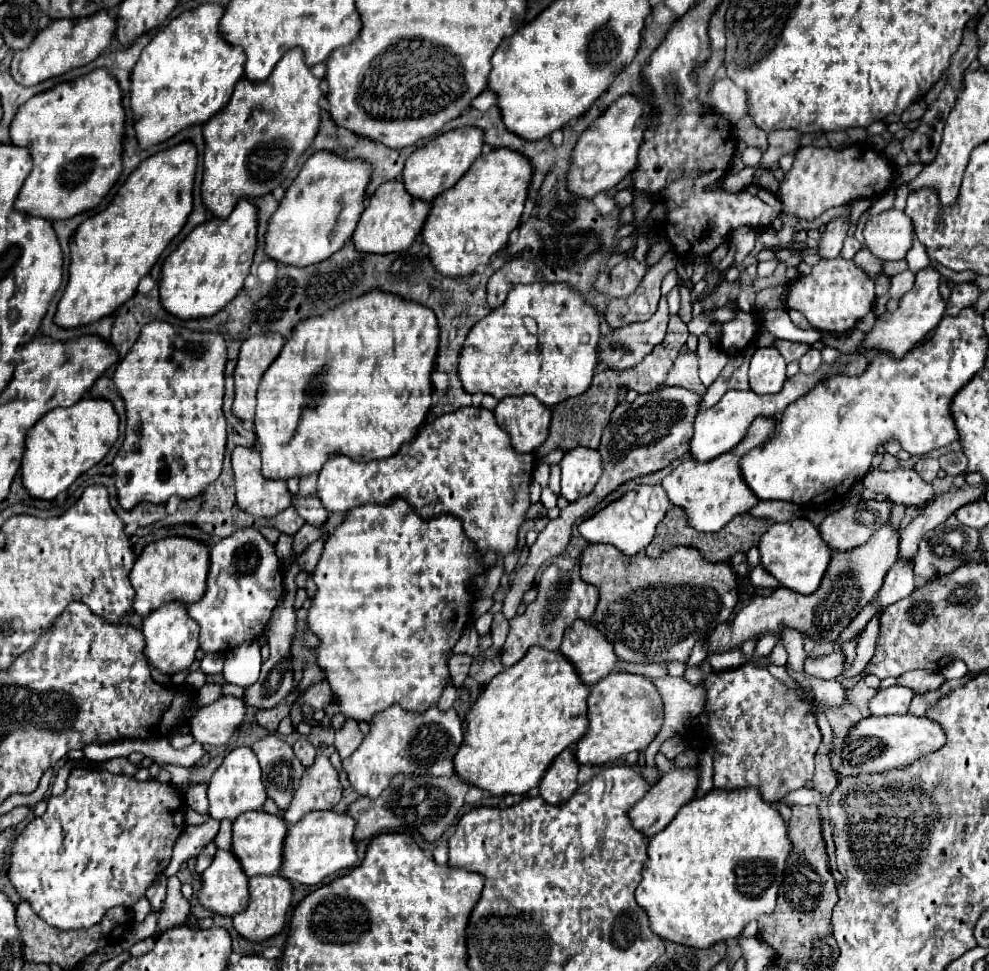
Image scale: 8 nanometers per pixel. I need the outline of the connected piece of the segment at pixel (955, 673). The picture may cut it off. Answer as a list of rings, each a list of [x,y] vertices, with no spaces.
[[[959,660],[953,661],[942,670],[944,676],[948,680],[953,677],[962,677],[964,675],[964,671],[968,671],[967,666],[964,662]]]

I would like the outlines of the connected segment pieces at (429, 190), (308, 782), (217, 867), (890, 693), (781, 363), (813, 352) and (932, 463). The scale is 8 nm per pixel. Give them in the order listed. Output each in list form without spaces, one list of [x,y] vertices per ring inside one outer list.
[[[463,126],[439,134],[437,138],[427,142],[423,148],[417,148],[415,154],[407,158],[401,174],[405,190],[413,198],[431,202],[435,196],[439,196],[441,192],[455,186],[455,182],[459,182],[459,178],[469,170],[473,160],[481,154],[481,148],[483,148],[483,138],[479,138],[479,130],[475,130],[473,126]]]
[[[317,756],[313,766],[303,772],[301,786],[295,792],[289,808],[281,810],[281,816],[285,822],[295,824],[307,812],[333,810],[333,806],[341,800],[341,792],[343,788],[329,758]]]
[[[217,850],[211,866],[201,874],[197,900],[213,914],[235,916],[247,908],[247,880],[233,854],[229,850]]]
[[[891,686],[881,688],[869,702],[869,710],[873,716],[885,716],[885,714],[907,714],[907,708],[911,704],[913,690],[905,686]]]
[[[757,348],[749,366],[749,386],[755,394],[777,394],[785,384],[785,358],[777,348]]]
[[[811,348],[799,362],[801,362],[801,372],[803,374],[813,374],[821,366],[821,362],[823,362],[821,360],[821,352],[817,348]]]
[[[925,456],[925,458],[919,458],[919,460],[917,460],[915,470],[921,474],[921,478],[923,478],[925,482],[933,482],[933,480],[937,478],[937,472],[939,472],[939,462],[937,462],[937,458]]]

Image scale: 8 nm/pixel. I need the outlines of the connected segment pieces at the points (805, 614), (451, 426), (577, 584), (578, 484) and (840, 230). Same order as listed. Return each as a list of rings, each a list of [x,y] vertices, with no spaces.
[[[889,522],[875,530],[875,534],[861,546],[839,552],[831,552],[831,562],[827,566],[827,572],[821,580],[821,586],[809,594],[795,594],[793,590],[779,588],[773,590],[769,596],[757,596],[747,608],[739,610],[733,618],[733,622],[725,622],[723,626],[715,628],[709,638],[707,646],[709,652],[715,650],[729,650],[739,648],[749,638],[761,638],[765,632],[781,634],[781,628],[795,628],[799,632],[807,632],[811,638],[829,638],[837,640],[843,628],[849,626],[849,622],[873,600],[873,596],[881,590],[883,578],[887,570],[891,568],[891,562],[899,556],[899,530],[895,530]]]
[[[469,406],[469,408],[457,410],[457,412],[451,412],[451,414],[443,414],[443,416],[439,416],[439,418],[435,418],[435,420],[427,422],[427,424],[417,432],[417,436],[415,436],[411,442],[403,444],[401,450],[399,450],[397,454],[393,454],[391,458],[373,460],[373,462],[353,462],[353,460],[347,458],[347,456],[335,456],[335,458],[331,458],[331,460],[327,462],[327,466],[323,466],[323,470],[319,472],[317,494],[319,494],[321,502],[323,502],[323,506],[325,506],[329,512],[335,512],[335,514],[349,512],[351,508],[361,506],[361,504],[367,504],[367,502],[371,502],[371,504],[387,504],[387,502],[391,502],[391,500],[395,500],[395,498],[403,498],[403,500],[405,500],[407,504],[411,504],[423,518],[431,518],[431,516],[437,516],[437,514],[441,514],[441,512],[457,514],[457,516],[461,518],[461,522],[463,522],[465,534],[477,544],[477,548],[479,548],[481,554],[485,554],[487,550],[493,550],[495,554],[509,554],[509,552],[513,552],[515,546],[517,546],[517,530],[519,530],[519,526],[525,522],[525,512],[529,510],[529,484],[531,484],[531,478],[533,478],[533,476],[531,476],[531,474],[533,474],[533,458],[535,458],[533,454],[515,454],[515,450],[511,450],[511,440],[507,438],[507,432],[497,426],[493,412],[489,412],[489,410],[485,410],[485,408],[473,408],[473,406]]]
[[[557,556],[541,574],[539,586],[537,586],[537,598],[533,604],[527,606],[527,610],[515,618],[509,620],[511,630],[507,636],[507,642],[501,650],[501,662],[505,668],[517,664],[531,646],[539,646],[545,650],[557,652],[563,640],[563,632],[571,622],[575,620],[589,620],[595,614],[595,606],[599,602],[599,590],[579,576],[579,562],[575,558],[563,558]]]
[[[573,448],[561,460],[561,496],[575,502],[593,492],[601,476],[601,458],[597,450]]]
[[[847,214],[847,216],[833,218],[833,220],[827,224],[825,232],[821,234],[821,244],[819,244],[819,256],[821,256],[821,258],[837,258],[837,256],[839,256],[849,226],[851,226],[849,214]]]

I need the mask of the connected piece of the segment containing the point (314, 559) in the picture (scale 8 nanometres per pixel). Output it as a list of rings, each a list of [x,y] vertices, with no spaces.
[[[315,540],[313,544],[307,546],[307,550],[297,558],[297,564],[301,570],[305,570],[307,574],[311,574],[321,558],[321,552],[323,552],[323,540]]]

